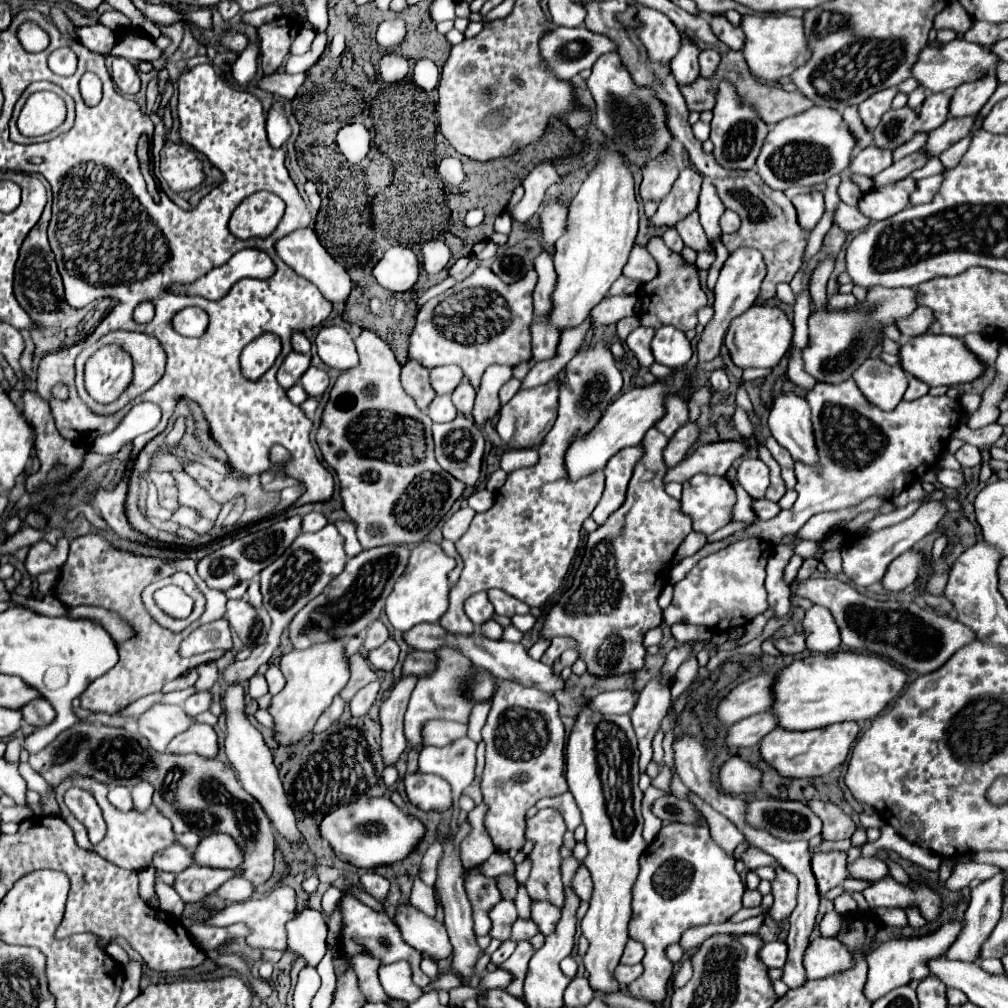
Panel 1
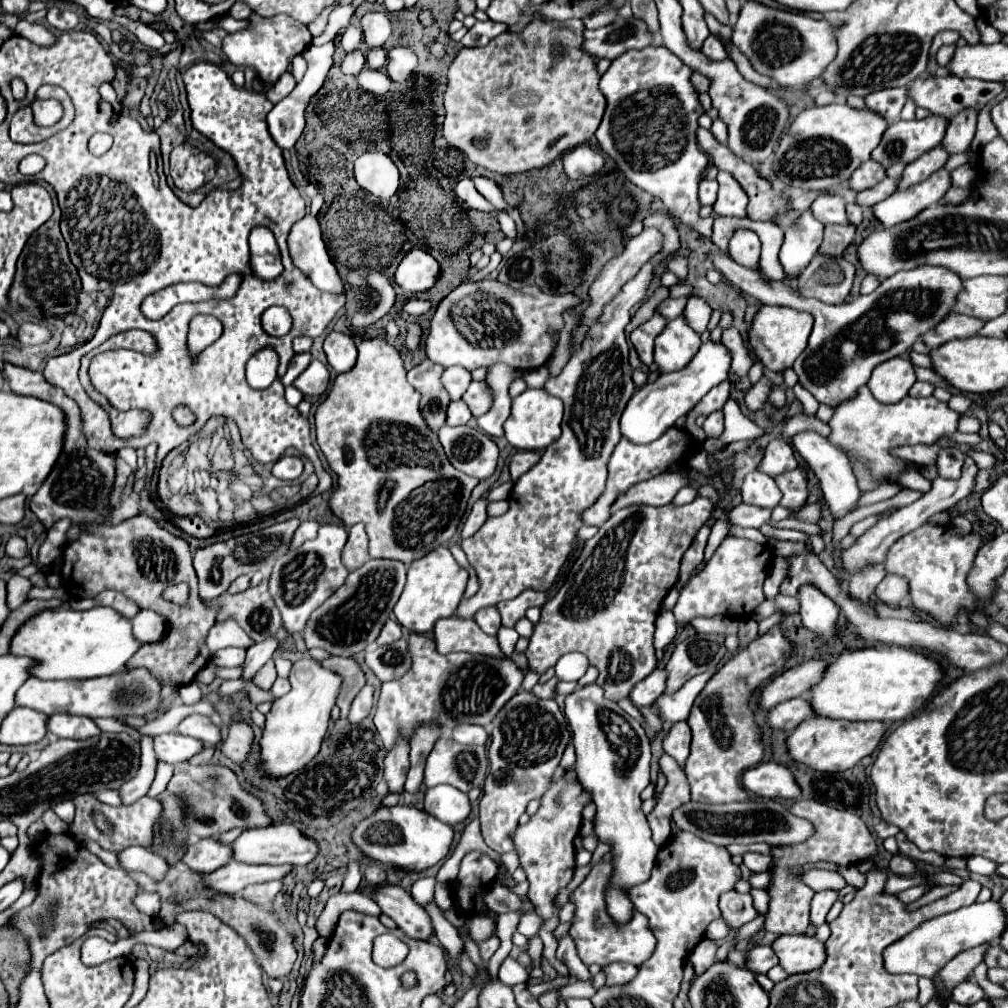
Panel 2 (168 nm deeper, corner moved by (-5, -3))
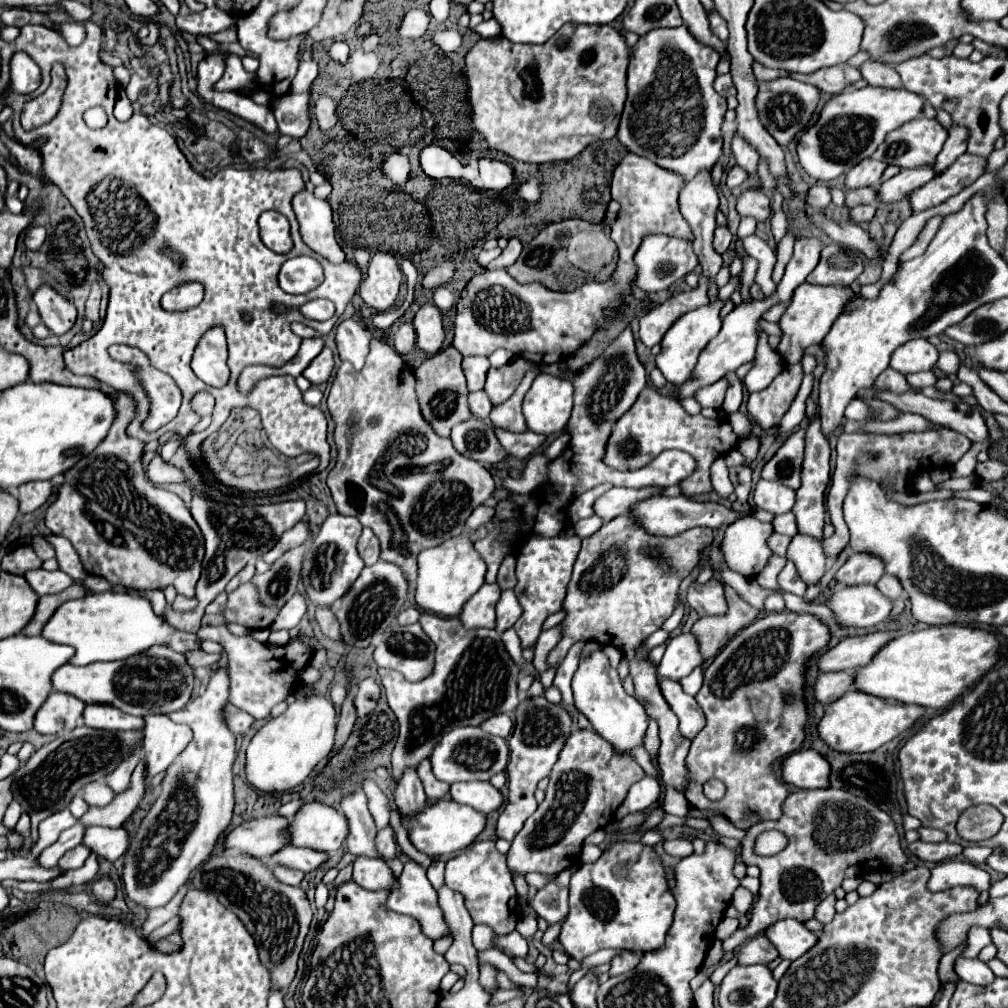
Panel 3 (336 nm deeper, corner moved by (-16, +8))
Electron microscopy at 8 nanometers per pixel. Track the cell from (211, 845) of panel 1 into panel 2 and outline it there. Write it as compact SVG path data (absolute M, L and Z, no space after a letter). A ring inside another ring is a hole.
M271 823L261 829L251 829L251 831L243 833L237 841L233 841L231 847L233 847L233 855L237 861L253 863L253 865L263 865L263 863L265 865L283 865L283 863L307 865L319 853L317 841L303 835L301 829L295 827L293 823Z

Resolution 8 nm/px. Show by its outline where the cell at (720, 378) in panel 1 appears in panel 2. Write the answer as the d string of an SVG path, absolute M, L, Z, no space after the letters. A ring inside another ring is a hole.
M723 381L719 383L717 387L713 387L689 413L687 413L687 429L689 433L699 439L699 441L705 441L705 433L701 431L701 427L697 427L697 417L701 415L709 415L711 411L717 411L717 409L723 409L725 401L729 399L729 389L731 389L731 383L729 381Z

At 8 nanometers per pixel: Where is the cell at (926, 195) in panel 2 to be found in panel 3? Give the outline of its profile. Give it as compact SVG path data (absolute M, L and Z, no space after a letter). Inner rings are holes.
M962 154L952 164L952 168L946 168L922 188L916 188L914 192L910 192L908 200L910 200L912 212L922 212L926 208L938 206L950 196L958 194L964 186L970 186L976 178L982 176L984 166L986 166L986 158Z

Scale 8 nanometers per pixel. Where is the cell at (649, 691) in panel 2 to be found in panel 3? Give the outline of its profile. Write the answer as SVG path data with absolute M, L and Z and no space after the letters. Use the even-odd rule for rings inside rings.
M680 634L668 640L666 654L658 664L658 678L680 680L700 664L702 660L700 660L700 650L696 648L696 638L692 634Z

